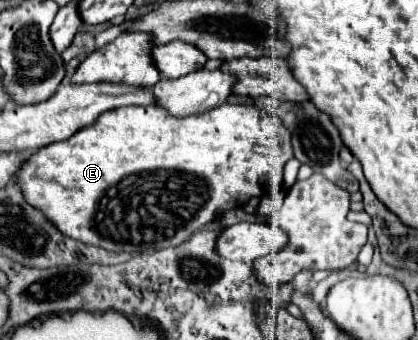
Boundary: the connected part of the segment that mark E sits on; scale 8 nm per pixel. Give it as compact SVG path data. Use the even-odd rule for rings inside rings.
M222 104L218 108L204 112L204 114L188 116L188 118L174 118L168 112L160 110L158 106L124 106L124 108L114 108L114 110L100 114L90 126L80 128L80 132L72 134L72 138L68 138L68 140L54 142L54 144L48 144L44 148L36 150L18 168L16 178L18 178L20 190L24 194L24 200L28 204L32 204L36 210L40 210L62 234L68 234L68 238L74 238L84 244L94 244L94 246L100 246L110 252L156 252L160 248L178 246L180 242L188 240L206 222L220 218L222 212L238 206L238 202L242 206L252 196L264 196L268 192L268 176L270 176L270 170L276 166L276 160L280 160L280 180L282 180L282 168L290 158L292 158L290 134L288 134L288 130L284 130L284 124L280 122L280 118L260 112L254 106Z

